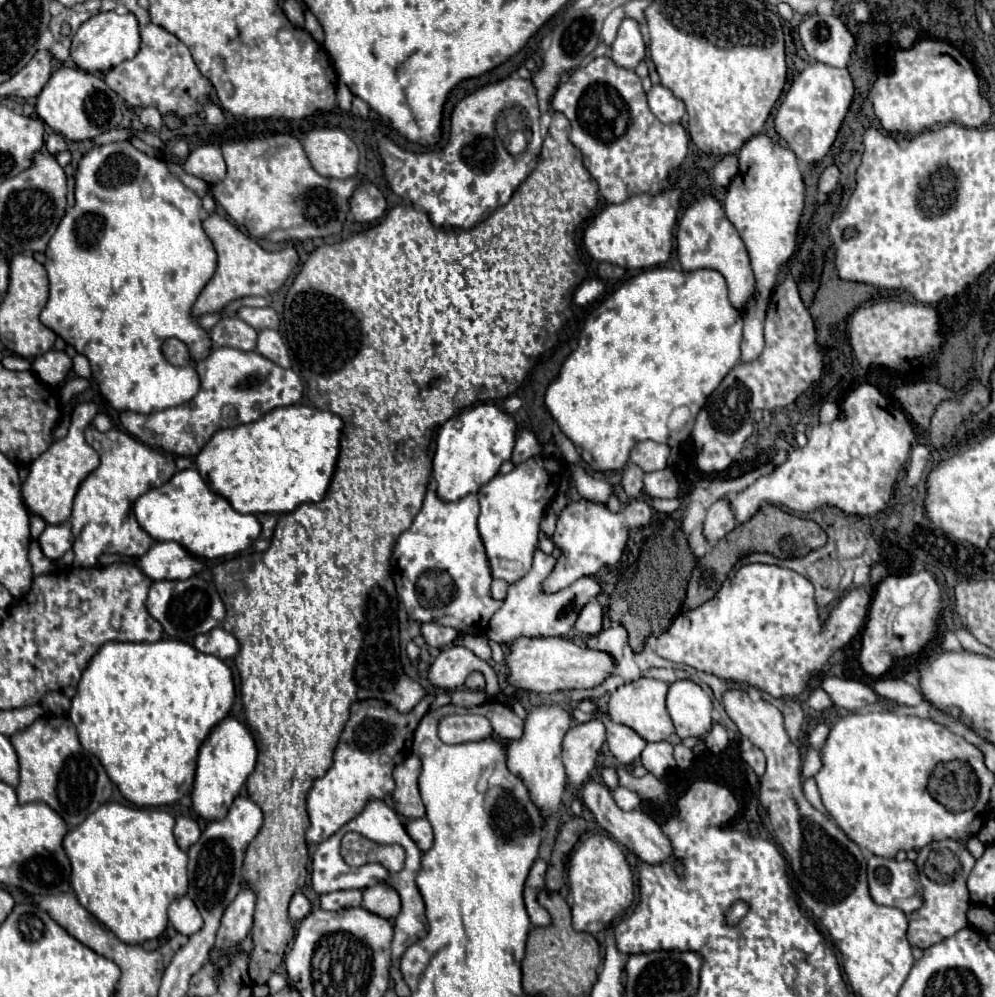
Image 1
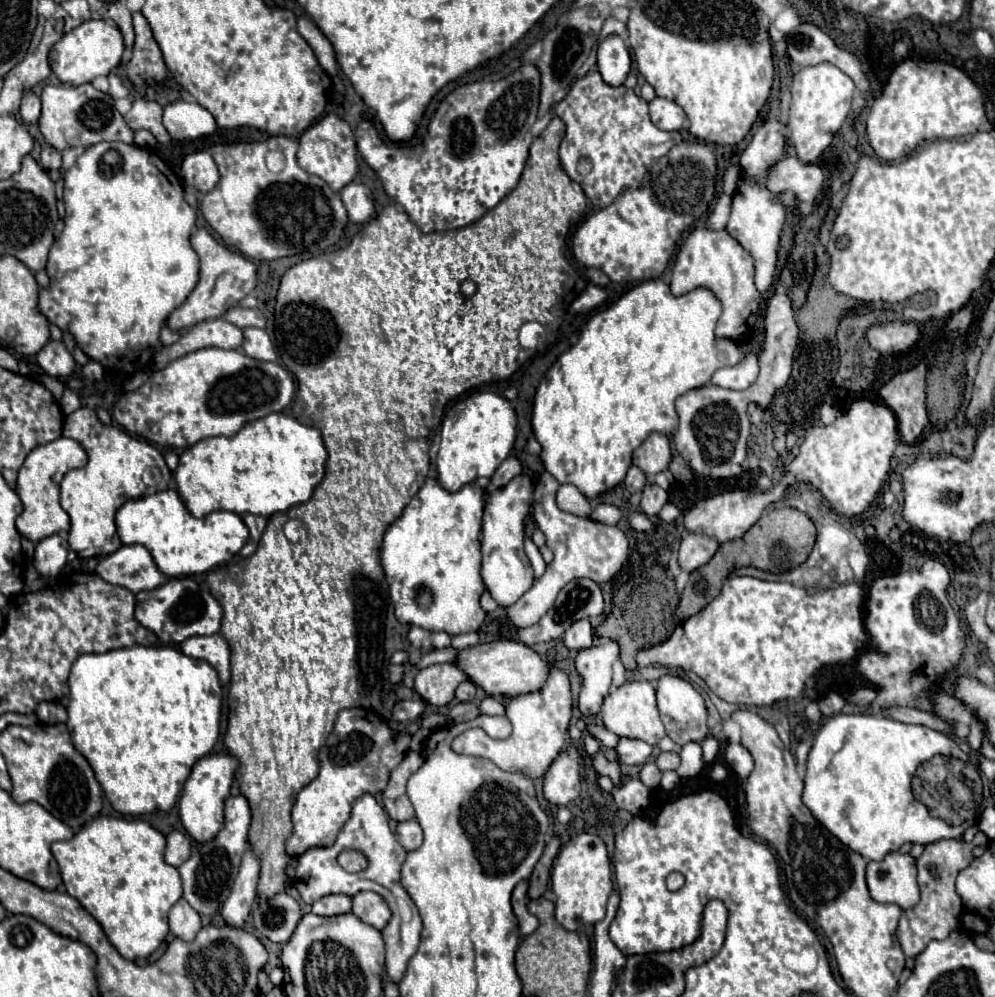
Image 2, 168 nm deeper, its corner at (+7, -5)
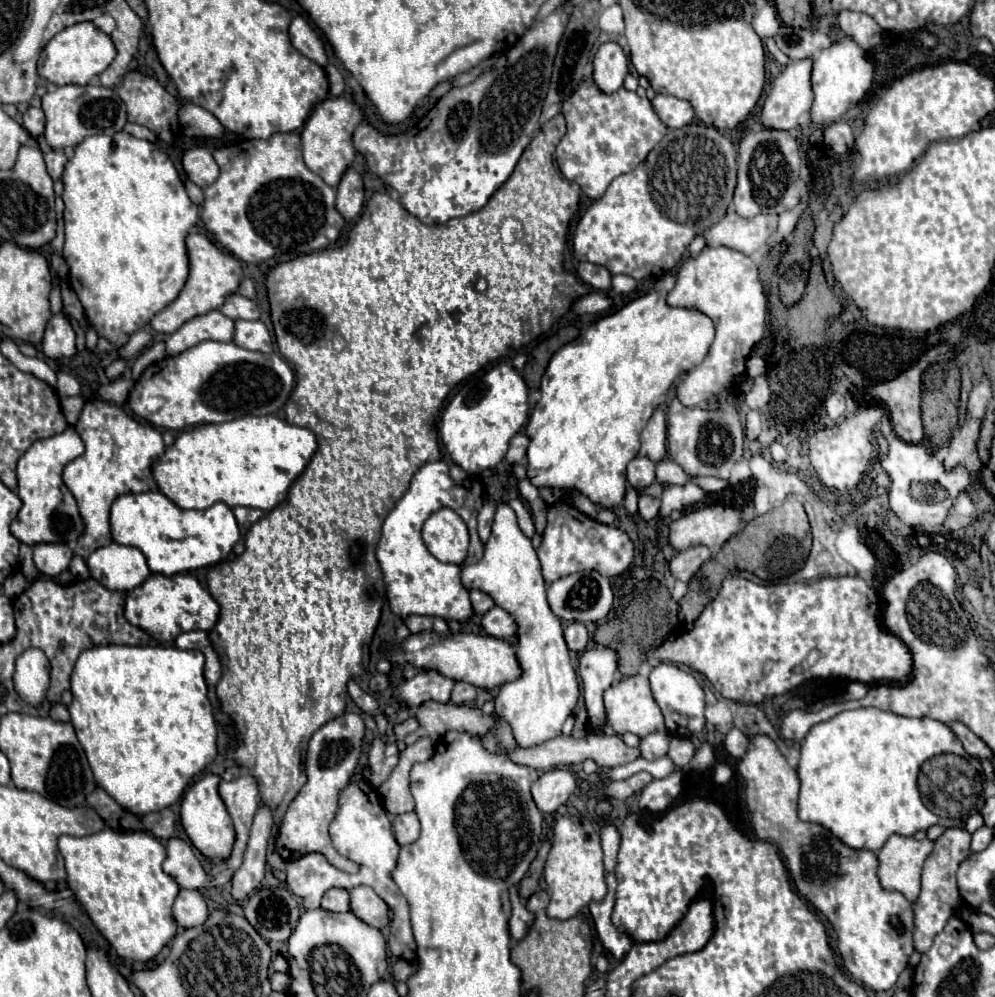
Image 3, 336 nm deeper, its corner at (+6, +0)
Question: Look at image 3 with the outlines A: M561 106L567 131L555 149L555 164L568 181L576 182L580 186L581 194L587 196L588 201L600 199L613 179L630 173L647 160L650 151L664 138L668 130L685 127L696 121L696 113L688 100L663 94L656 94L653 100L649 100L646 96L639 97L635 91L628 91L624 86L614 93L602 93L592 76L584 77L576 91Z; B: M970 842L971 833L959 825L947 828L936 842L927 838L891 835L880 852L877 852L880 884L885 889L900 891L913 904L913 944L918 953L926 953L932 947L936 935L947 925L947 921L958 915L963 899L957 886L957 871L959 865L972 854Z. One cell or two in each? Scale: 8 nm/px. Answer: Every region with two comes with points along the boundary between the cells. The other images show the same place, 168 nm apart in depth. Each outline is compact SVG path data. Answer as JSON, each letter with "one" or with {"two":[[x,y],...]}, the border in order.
{"A":{"two":[[651,100],[650,104],[653,111],[669,129]]},"B":{"two":[[935,842],[933,849],[923,863],[920,876],[920,892],[913,904]]}}

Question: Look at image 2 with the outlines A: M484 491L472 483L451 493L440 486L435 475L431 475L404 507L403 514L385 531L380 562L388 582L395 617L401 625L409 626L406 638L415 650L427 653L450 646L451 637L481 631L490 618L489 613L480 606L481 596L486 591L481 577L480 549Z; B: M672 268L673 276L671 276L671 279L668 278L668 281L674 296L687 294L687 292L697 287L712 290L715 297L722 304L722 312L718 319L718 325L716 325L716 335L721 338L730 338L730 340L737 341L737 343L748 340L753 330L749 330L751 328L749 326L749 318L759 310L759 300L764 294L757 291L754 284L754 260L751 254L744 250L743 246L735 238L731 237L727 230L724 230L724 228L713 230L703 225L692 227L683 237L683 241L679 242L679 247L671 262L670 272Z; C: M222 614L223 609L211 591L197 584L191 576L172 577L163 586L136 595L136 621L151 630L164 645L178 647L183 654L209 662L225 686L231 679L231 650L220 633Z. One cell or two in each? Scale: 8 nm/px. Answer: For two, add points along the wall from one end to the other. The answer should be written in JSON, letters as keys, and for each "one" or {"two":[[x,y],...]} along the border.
{"A":{"two":[[409,626],[417,625],[426,629],[438,630],[445,632],[450,637]]},"B":"one","C":{"two":[[219,633],[187,637],[179,647]]}}

